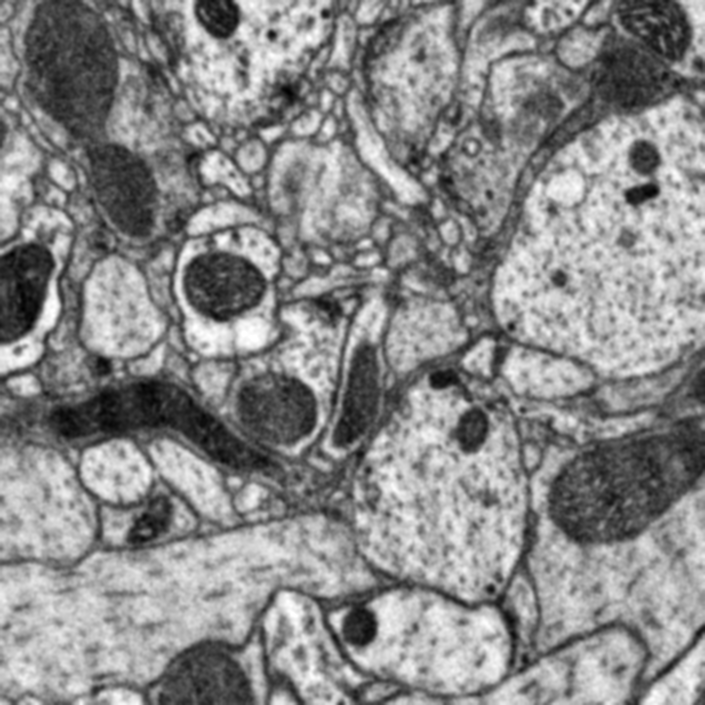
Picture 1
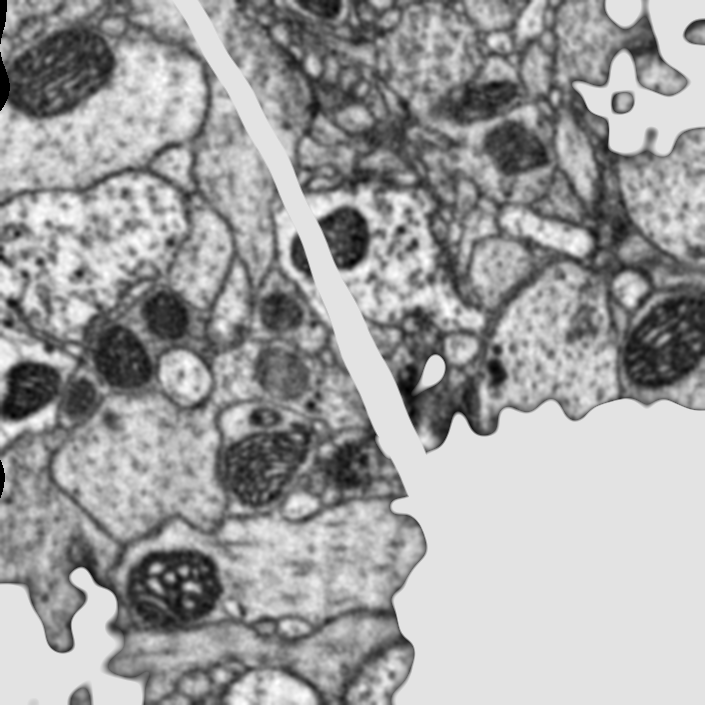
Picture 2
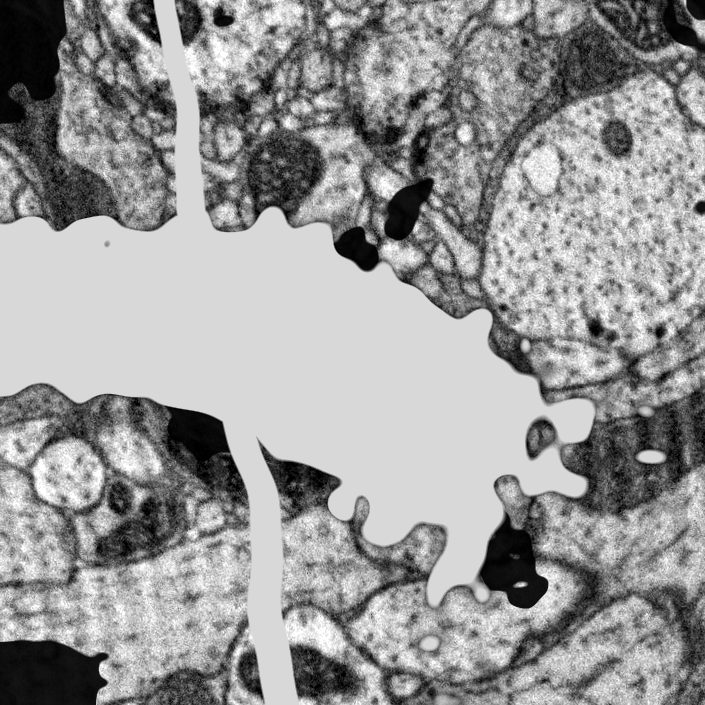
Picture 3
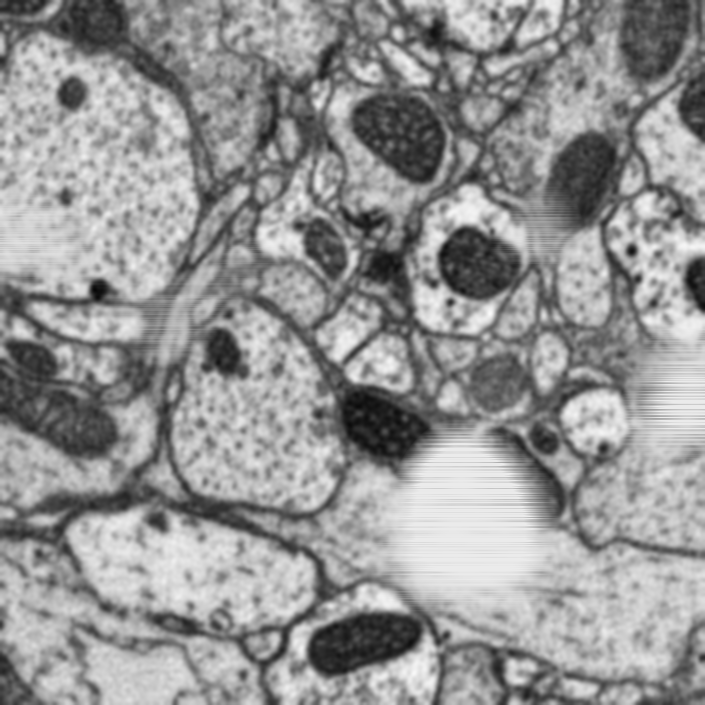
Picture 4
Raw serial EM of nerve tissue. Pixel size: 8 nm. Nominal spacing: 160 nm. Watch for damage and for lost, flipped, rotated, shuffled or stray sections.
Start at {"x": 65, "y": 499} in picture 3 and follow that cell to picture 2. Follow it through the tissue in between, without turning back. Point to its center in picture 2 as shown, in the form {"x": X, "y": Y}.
{"x": 186, "y": 380}

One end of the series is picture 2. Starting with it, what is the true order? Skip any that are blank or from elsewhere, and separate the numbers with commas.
2, 4, 3, 1

